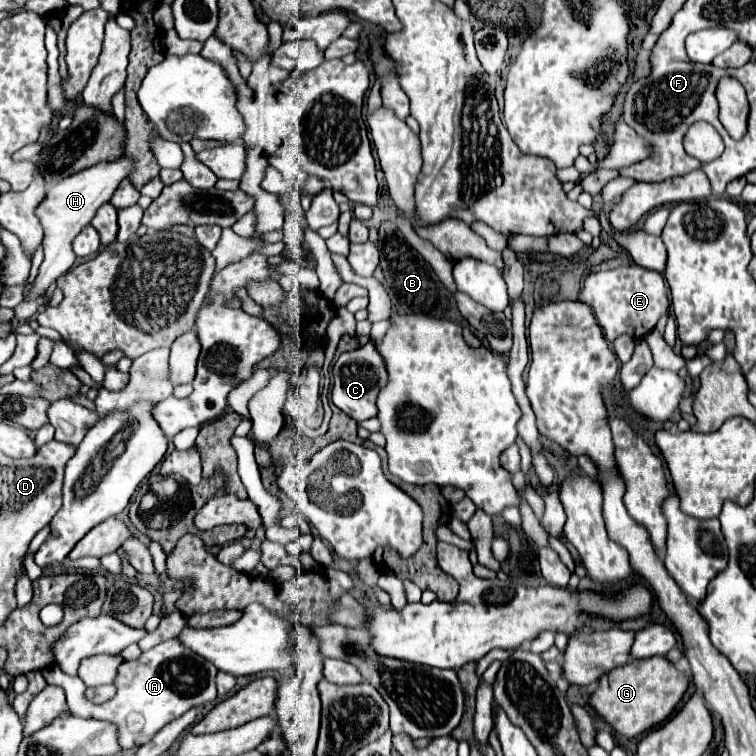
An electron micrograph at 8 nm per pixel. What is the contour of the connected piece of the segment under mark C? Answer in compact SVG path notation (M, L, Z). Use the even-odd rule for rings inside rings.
M370 339L366 345L346 351L342 353L332 367L332 403L344 411L346 415L350 415L352 419L356 419L358 423L370 417L378 415L378 407L376 407L376 397L380 393L380 389L384 389L388 385L388 371L386 371L386 361L384 357L378 353L376 349L376 341Z

